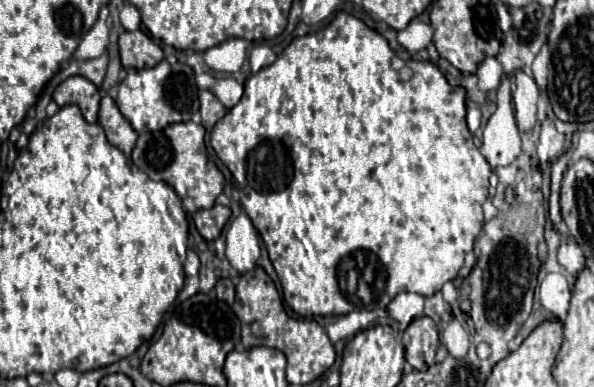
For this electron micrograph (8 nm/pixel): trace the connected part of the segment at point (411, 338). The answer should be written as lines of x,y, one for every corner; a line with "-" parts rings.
429,317
413,319
403,333
403,345
405,359
413,369
425,371
427,367
431,367
435,363
433,359
439,347
439,333
435,321

